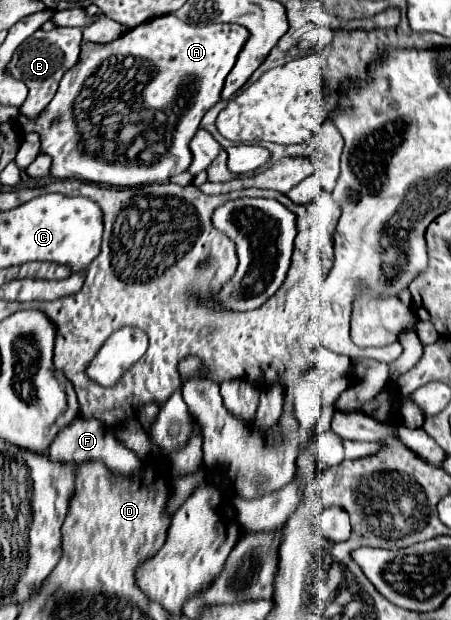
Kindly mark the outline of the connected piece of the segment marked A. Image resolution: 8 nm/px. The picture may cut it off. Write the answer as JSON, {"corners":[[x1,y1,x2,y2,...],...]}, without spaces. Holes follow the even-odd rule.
{"corners":[[158,16,128,30,114,42,82,42,76,66,64,74,52,102,36,118,20,114,19,124,25,133,38,132,42,136,42,152,52,156,53,177,102,182,116,188,166,182,192,164,188,144,204,114,220,100,224,80,248,36,250,32,238,24,192,26,176,16],[54,116,60,116,60,122,54,124]]}

